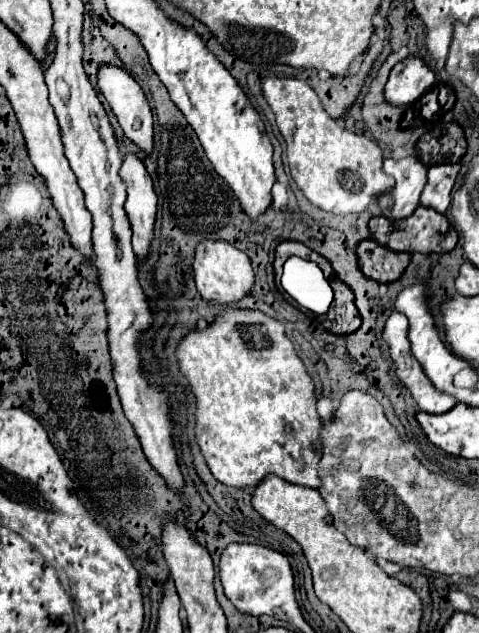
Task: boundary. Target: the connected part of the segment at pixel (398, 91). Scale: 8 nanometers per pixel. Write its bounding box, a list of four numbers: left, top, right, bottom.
[385,57,435,105]

